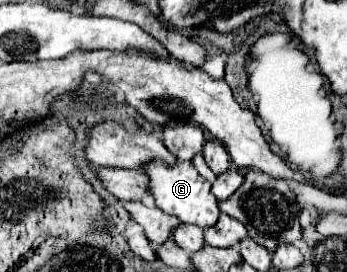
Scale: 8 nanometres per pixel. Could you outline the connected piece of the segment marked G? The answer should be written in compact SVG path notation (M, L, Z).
M150 162L144 172L150 178L150 194L154 196L160 210L180 218L184 224L194 224L200 228L210 228L218 222L218 200L212 198L210 184L196 172L192 162L180 162L176 166L168 166L164 162Z

